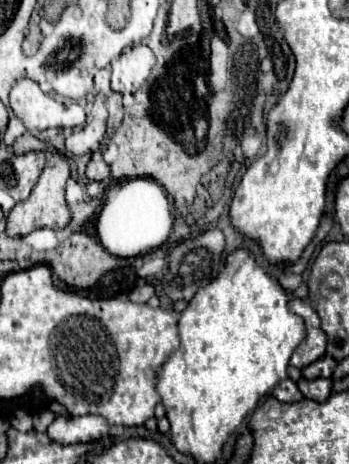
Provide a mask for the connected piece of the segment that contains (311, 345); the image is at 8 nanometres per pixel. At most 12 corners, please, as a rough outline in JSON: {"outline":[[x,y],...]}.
{"outline":[[294,299],[290,309],[304,317],[306,339],[290,363],[298,369],[324,357],[326,333],[310,303]]}

